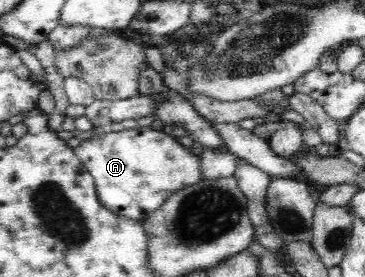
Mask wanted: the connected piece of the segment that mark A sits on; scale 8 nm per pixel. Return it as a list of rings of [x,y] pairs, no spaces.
[[[143,125],[119,132],[109,129],[106,133],[95,135],[90,140],[81,140],[74,148],[75,154],[87,167],[87,172],[93,177],[98,200],[116,216],[145,222],[153,211],[159,210],[167,198],[187,185],[198,183],[201,180],[200,157],[195,155],[185,140],[166,134],[163,130],[155,130]]]

